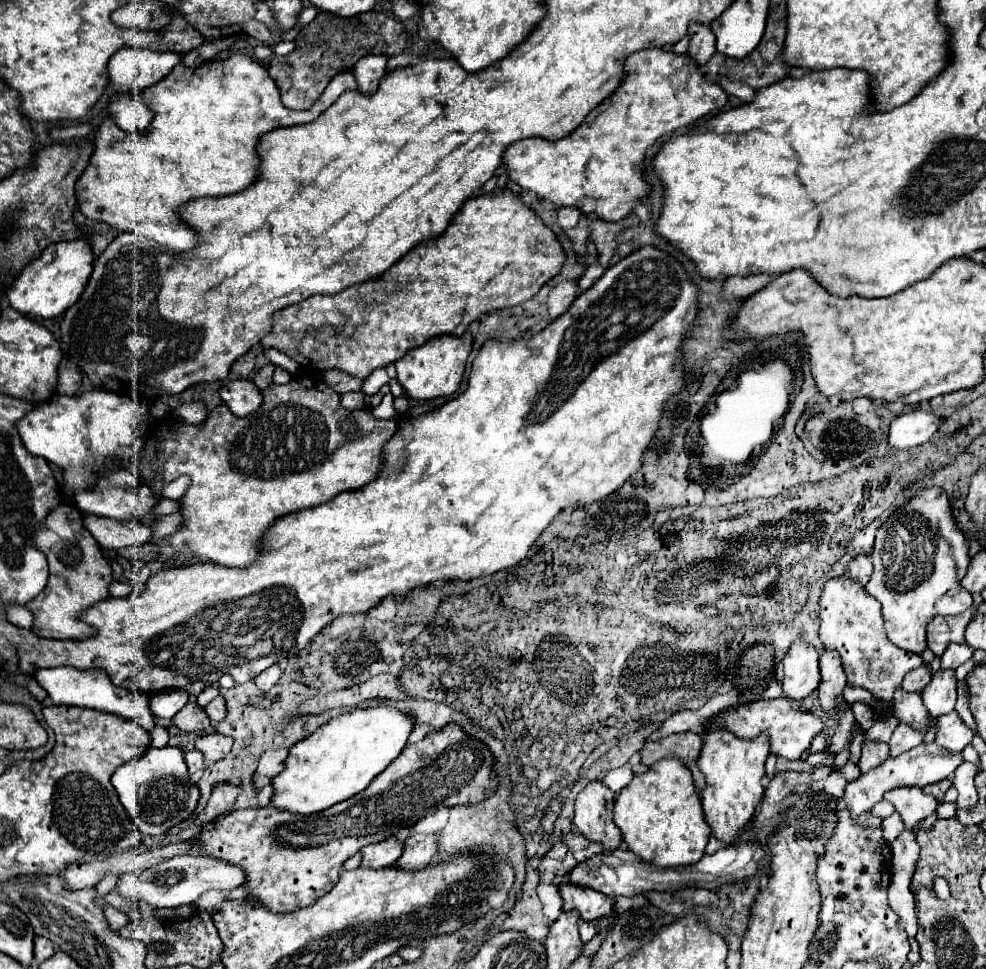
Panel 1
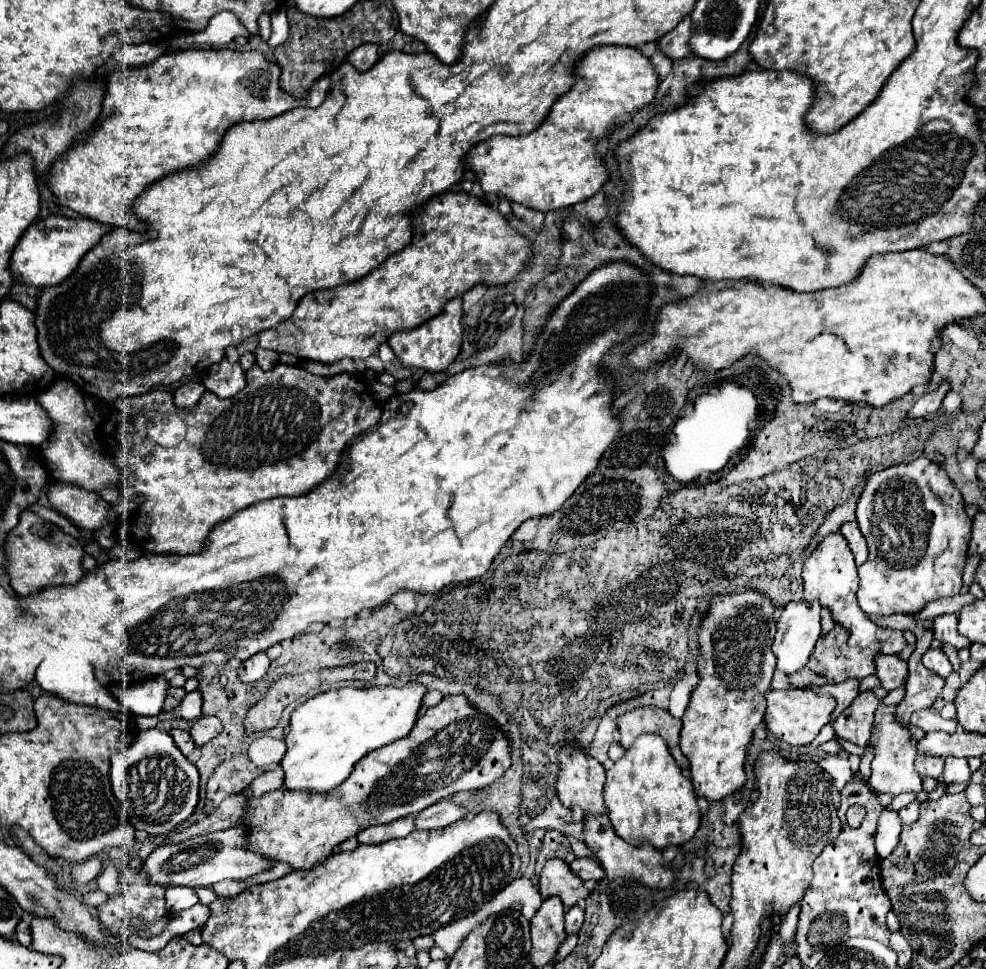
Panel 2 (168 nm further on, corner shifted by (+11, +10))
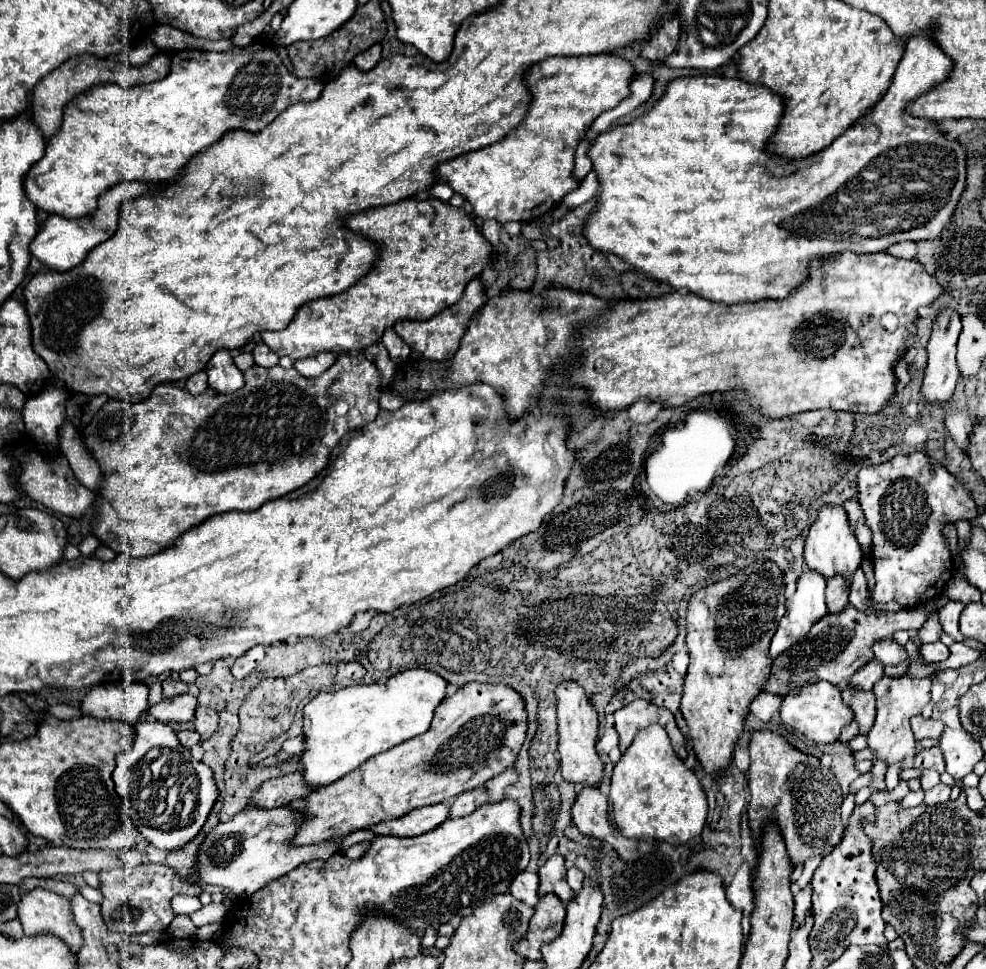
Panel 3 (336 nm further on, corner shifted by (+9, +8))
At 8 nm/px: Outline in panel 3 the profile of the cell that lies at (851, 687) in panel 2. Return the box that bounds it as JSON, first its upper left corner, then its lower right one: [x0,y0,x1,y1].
[849,658,883,690]

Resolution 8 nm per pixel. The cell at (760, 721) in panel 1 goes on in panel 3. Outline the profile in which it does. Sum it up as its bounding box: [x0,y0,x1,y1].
[779,680,853,744]

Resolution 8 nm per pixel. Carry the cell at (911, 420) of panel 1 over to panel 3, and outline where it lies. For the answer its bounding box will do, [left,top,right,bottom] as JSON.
[921,310,961,404]

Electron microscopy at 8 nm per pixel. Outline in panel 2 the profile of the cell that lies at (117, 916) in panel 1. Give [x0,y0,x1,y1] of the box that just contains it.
[83,890,107,908]

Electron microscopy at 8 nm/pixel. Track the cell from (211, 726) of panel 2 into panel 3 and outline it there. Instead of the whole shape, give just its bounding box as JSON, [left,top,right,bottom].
[195,706,219,740]

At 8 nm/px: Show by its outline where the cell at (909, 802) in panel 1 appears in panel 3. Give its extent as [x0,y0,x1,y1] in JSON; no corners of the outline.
[867,676,931,770]

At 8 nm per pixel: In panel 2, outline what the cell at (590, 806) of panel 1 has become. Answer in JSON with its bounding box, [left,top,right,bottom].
[555,738,607,814]

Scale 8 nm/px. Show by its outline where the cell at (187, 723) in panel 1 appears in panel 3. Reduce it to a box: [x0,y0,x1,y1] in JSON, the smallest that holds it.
[163,678,187,698]

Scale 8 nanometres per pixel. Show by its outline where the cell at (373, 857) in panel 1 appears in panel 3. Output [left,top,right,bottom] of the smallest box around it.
[373,804,449,836]

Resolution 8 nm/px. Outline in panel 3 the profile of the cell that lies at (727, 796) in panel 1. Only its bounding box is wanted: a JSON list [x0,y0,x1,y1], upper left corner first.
[681,562,785,774]

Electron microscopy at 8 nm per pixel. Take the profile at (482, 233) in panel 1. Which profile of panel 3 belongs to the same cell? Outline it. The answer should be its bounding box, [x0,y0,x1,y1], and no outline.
[261,198,493,360]

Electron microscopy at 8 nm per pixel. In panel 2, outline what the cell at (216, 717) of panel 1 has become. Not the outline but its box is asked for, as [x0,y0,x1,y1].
[159,690,201,720]

